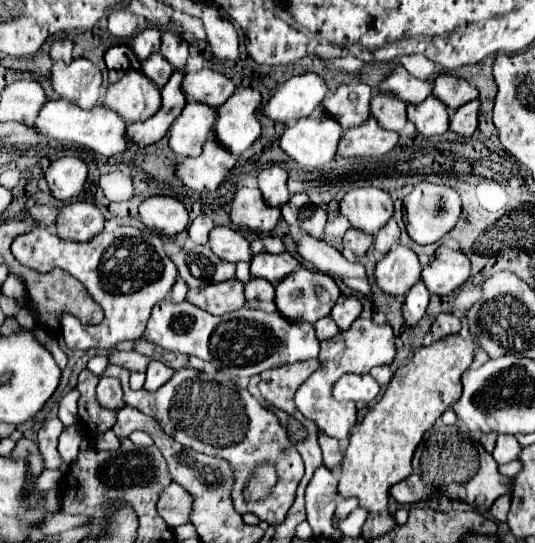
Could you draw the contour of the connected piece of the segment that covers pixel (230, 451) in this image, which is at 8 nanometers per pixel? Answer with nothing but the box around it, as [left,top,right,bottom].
[105,366,303,524]

